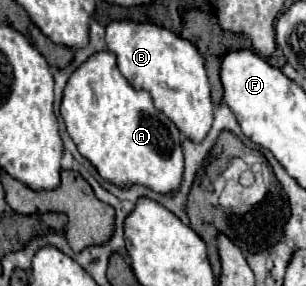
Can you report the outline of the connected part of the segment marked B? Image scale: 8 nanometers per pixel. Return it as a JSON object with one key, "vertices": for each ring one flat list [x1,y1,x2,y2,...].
{"vertices":[[114,20,106,26,106,46,116,54,118,68,128,82,134,88,148,90,154,106,158,106,158,110,162,110,178,126,178,130,184,132,184,136,200,142,208,134,214,104,210,100,204,58,190,40,158,24]]}

